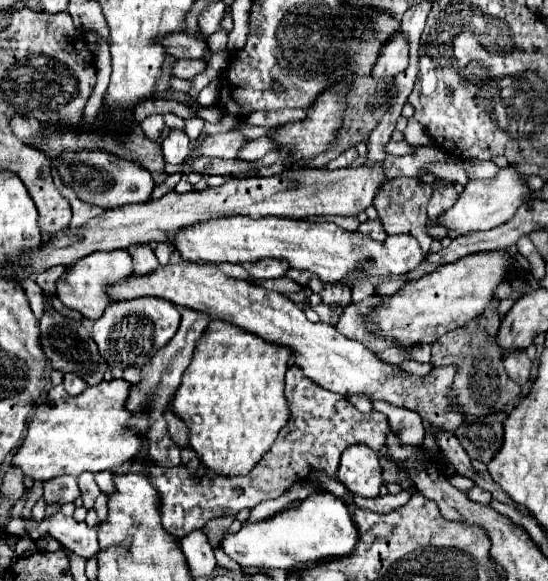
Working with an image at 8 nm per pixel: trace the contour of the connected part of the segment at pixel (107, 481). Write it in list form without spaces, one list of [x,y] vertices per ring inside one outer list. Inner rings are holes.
[[[102,471],[102,473],[96,473],[96,475],[94,475],[94,481],[96,481],[96,485],[100,487],[100,491],[102,491],[102,493],[110,495],[110,491],[114,491],[112,471]]]

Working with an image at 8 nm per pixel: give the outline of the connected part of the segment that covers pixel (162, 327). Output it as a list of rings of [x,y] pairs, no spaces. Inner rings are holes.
[[[138,297],[128,301],[110,303],[104,309],[104,315],[94,321],[92,339],[96,341],[100,355],[106,359],[110,367],[142,367],[148,363],[154,353],[164,347],[180,325],[180,311],[174,303],[156,297]]]

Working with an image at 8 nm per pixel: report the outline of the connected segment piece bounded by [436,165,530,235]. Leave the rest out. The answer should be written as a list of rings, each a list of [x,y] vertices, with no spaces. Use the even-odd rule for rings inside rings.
[[[508,165],[508,167],[500,169],[496,179],[470,179],[464,185],[464,191],[460,193],[458,201],[448,211],[444,211],[444,215],[440,215],[436,225],[458,231],[460,235],[472,235],[476,231],[494,229],[502,223],[506,223],[508,219],[512,219],[512,215],[520,207],[520,203],[524,203],[528,199],[528,193],[530,193],[530,189],[522,181],[522,175],[512,165]]]

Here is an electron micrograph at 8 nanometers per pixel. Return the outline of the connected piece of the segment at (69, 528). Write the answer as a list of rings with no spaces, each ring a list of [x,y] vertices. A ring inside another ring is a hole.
[[[56,513],[54,517],[44,519],[42,523],[34,523],[32,519],[26,519],[24,525],[32,539],[38,539],[42,533],[50,533],[68,551],[72,551],[84,559],[90,559],[100,551],[98,539],[96,539],[98,527],[88,527],[86,523],[78,523],[78,521],[74,521],[74,517]]]

